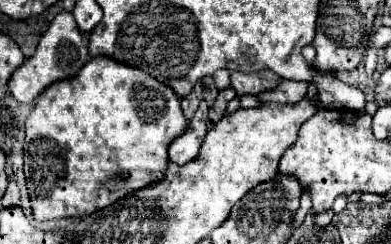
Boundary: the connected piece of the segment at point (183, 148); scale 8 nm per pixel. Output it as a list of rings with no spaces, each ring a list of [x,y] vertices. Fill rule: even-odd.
[[[200,101],[200,107],[198,107],[194,119],[188,123],[186,131],[170,143],[170,147],[168,147],[170,161],[184,165],[198,155],[202,141],[206,137],[206,129],[208,129],[206,127],[206,113],[208,113],[208,105],[206,105],[206,101]]]

